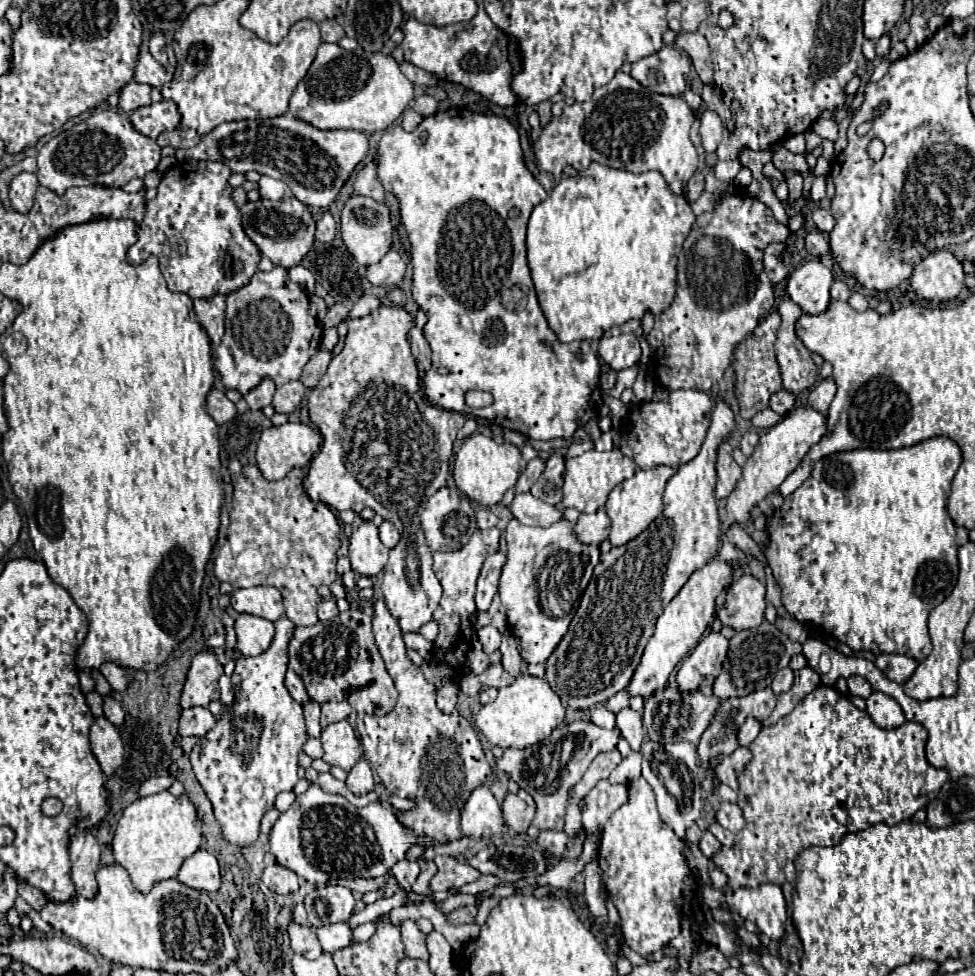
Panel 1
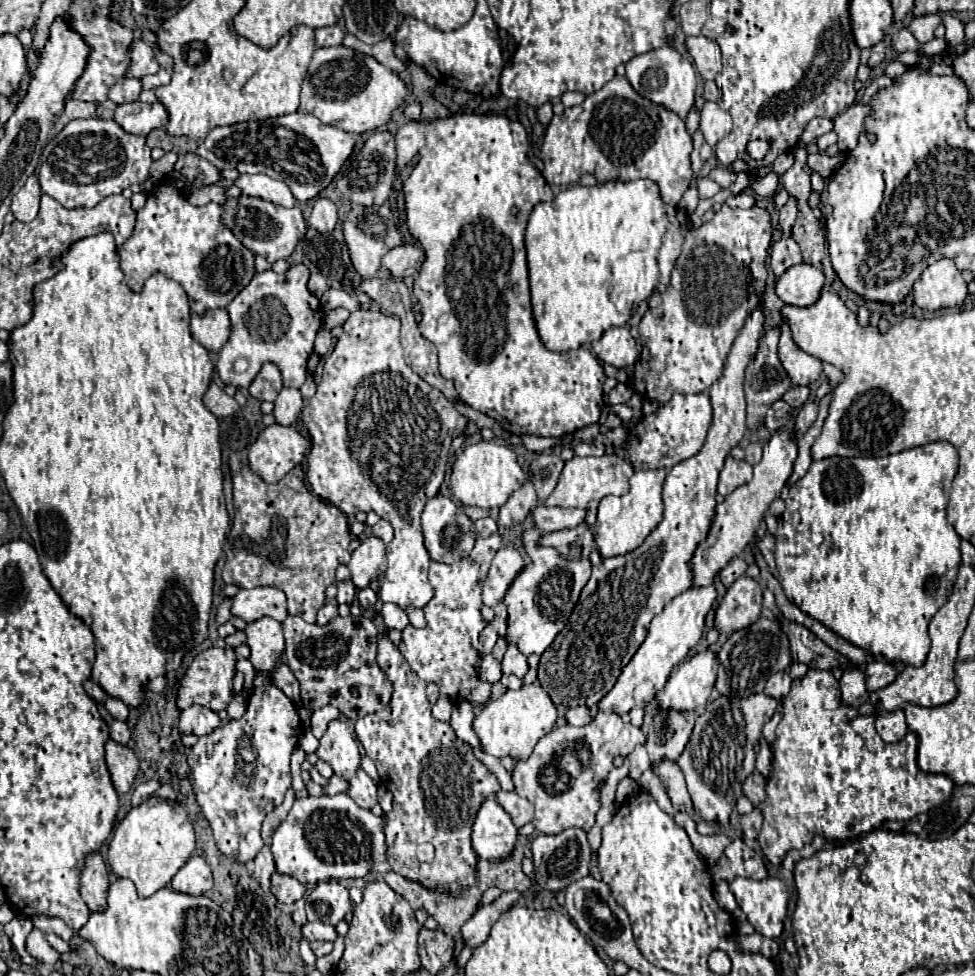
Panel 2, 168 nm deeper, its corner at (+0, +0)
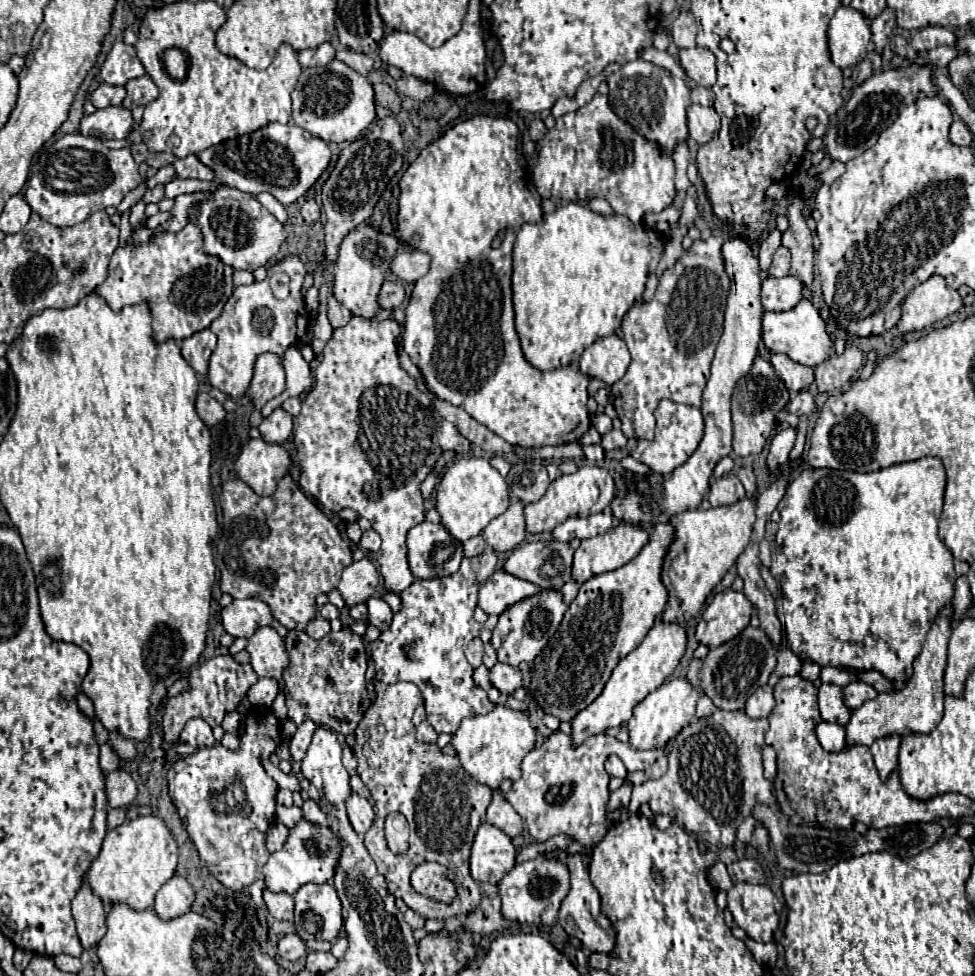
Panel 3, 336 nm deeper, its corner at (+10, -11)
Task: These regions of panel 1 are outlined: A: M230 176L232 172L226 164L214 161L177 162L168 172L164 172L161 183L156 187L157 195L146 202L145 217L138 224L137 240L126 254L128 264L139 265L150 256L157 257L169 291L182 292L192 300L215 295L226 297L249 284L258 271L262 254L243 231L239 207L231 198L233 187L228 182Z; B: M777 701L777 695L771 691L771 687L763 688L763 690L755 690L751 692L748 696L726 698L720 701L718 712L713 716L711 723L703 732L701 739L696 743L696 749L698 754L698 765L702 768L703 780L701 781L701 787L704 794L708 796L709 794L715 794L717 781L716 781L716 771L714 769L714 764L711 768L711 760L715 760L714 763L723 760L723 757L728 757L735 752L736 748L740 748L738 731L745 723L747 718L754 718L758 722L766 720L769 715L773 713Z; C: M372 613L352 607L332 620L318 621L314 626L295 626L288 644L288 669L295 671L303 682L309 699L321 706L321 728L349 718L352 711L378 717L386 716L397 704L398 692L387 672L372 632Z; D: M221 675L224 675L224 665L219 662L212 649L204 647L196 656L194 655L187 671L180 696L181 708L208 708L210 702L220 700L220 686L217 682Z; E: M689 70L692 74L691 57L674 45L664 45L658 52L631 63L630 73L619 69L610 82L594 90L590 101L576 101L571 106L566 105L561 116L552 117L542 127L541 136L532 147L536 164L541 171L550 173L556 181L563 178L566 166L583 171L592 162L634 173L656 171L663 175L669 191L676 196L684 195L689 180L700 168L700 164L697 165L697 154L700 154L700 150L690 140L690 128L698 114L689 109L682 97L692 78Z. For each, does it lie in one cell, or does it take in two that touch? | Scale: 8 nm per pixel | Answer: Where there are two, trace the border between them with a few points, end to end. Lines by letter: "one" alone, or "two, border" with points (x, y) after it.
A: one
B: one
C: two, border (322, 705), (326, 701), (344, 700), (352, 710)
D: one
E: two, border (629, 74), (654, 93), (681, 96)

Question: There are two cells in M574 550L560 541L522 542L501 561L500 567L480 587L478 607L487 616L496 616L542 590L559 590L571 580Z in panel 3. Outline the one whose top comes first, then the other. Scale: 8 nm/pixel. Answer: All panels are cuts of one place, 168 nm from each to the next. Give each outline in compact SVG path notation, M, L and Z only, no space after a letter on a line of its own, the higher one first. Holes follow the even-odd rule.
M554 540L522 542L520 546L504 557L503 560L506 561L505 563L501 561L500 566L505 573L529 581L542 590L559 590L571 580L573 557L574 550L568 543Z
M501 566L480 587L478 607L483 609L487 616L496 616L506 609L528 597L533 597L542 591L537 585L523 579L518 579L502 571Z

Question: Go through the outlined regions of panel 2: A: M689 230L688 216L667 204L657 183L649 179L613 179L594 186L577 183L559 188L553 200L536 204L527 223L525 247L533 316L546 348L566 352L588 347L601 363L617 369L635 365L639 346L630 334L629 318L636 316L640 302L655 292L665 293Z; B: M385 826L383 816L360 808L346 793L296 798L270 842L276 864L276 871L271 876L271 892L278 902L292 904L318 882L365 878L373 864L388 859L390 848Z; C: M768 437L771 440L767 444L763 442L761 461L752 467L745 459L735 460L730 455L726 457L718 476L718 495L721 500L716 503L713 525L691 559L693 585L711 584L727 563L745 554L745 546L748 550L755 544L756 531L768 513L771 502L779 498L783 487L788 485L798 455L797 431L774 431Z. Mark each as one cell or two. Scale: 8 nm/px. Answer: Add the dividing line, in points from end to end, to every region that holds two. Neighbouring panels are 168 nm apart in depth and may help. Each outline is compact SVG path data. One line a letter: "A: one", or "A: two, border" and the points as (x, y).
A: two, border (628, 326), (611, 326), (591, 347)
B: two, border (276, 871), (292, 875), (309, 886)
C: two, border (752, 467), (751, 478), (721, 498)

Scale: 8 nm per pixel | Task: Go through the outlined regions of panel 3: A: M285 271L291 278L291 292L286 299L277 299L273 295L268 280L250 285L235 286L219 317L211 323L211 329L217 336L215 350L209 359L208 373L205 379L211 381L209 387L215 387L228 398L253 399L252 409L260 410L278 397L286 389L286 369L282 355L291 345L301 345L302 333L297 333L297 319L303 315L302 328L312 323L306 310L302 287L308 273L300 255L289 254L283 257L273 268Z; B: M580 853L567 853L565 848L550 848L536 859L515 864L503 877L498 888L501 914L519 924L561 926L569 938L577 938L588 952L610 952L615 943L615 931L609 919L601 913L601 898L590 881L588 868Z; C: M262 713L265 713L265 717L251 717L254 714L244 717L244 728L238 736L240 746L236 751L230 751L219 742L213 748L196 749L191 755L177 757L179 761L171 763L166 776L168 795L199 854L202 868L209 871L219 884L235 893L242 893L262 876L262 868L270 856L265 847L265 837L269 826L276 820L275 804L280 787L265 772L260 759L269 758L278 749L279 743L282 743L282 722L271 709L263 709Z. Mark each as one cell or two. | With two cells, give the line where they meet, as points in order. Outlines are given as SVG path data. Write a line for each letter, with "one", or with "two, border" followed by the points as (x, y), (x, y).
A: two, border (281, 355), (275, 351), (262, 351), (256, 357), (247, 396)
B: two, border (540, 856), (556, 858), (568, 870), (569, 874), (569, 892), (560, 903), (557, 925)
C: one

